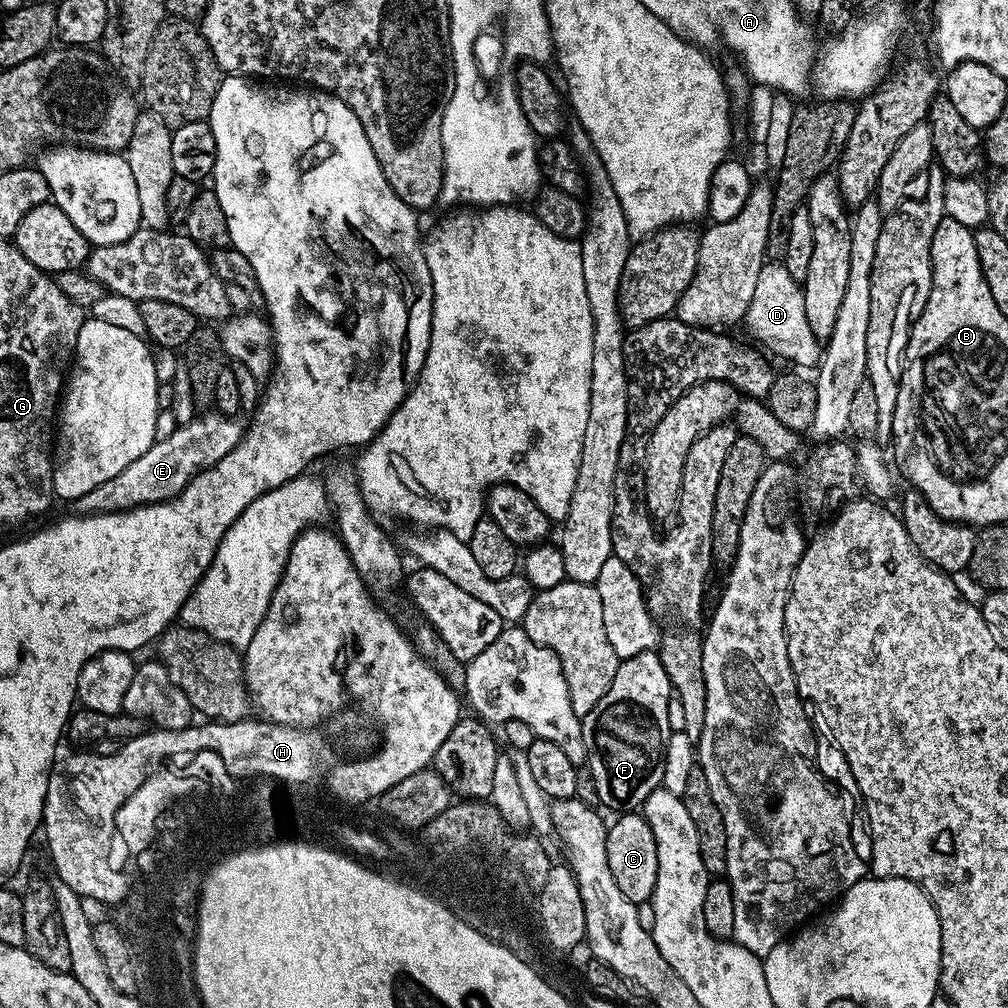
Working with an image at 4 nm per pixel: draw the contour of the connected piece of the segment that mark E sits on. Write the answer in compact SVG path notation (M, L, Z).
M215 410L196 414L192 421L177 426L170 437L152 444L142 458L134 458L122 474L114 474L110 482L102 482L102 486L78 498L74 502L75 511L80 514L124 512L141 504L160 504L164 500L172 500L197 474L222 462L222 458L238 446L245 429L240 422L235 416L224 416Z

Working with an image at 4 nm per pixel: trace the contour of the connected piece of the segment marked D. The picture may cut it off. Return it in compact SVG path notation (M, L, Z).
M766 262L758 274L758 286L754 286L754 298L750 298L750 306L746 317L746 325L776 355L792 364L797 364L797 369L815 369L822 359L822 344L816 339L814 330L810 330L810 322L806 322L806 302L801 281L790 278L790 270L786 270L783 263Z

